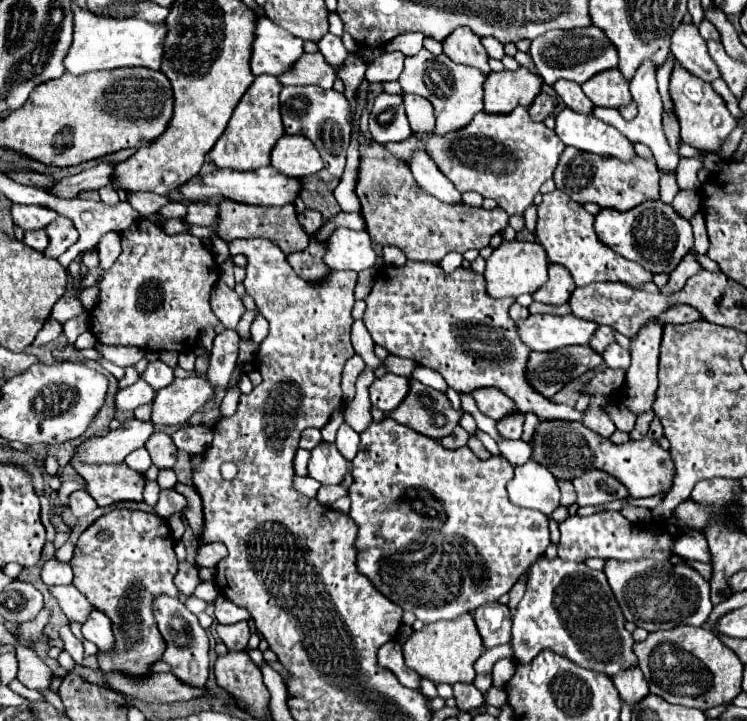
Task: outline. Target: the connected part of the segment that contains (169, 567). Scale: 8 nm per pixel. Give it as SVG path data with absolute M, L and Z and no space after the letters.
M114 508L78 538L70 564L74 570L74 586L84 592L94 608L104 610L112 620L114 648L96 654L100 670L104 674L122 672L132 678L148 676L150 666L162 660L166 646L152 616L152 598L158 592L180 596L174 586L174 574L178 570L174 538L166 520L154 512Z

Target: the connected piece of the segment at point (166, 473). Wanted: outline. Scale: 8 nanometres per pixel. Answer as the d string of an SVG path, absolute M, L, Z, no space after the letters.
M160 470L160 474L158 474L158 484L160 484L160 488L174 488L176 486L176 474L174 474L174 470Z

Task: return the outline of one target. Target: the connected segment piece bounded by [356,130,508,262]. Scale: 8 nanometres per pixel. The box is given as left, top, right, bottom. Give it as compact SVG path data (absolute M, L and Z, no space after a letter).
M358 132L358 144L360 144L360 174L356 184L356 194L362 202L362 216L366 220L368 234L382 246L398 246L408 260L420 260L420 262L440 262L448 252L466 252L470 248L482 250L488 246L490 238L498 232L502 232L508 226L508 214L504 210L484 210L474 208L466 204L446 204L426 190L418 186L418 182L412 178L412 172L404 160L398 160L394 154L390 154L384 146L368 140L364 132Z

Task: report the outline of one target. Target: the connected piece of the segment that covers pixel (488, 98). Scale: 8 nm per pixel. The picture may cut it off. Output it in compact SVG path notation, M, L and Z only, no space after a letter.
M524 66L510 72L492 72L484 82L484 112L508 114L516 106L528 108L538 96L542 78L528 72Z

